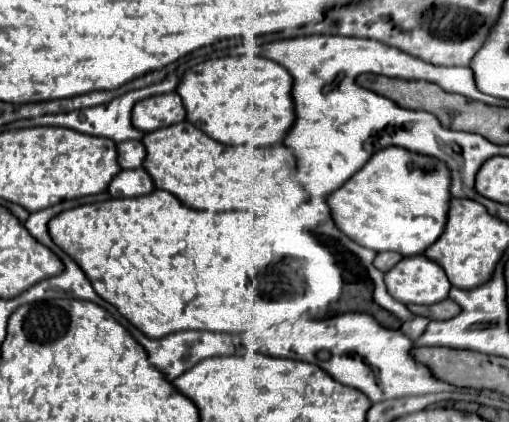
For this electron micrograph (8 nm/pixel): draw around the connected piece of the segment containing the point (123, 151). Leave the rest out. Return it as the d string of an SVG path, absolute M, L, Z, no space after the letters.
M123 141L117 143L117 149L119 149L119 165L123 169L143 167L143 159L147 157L147 151L141 141Z

